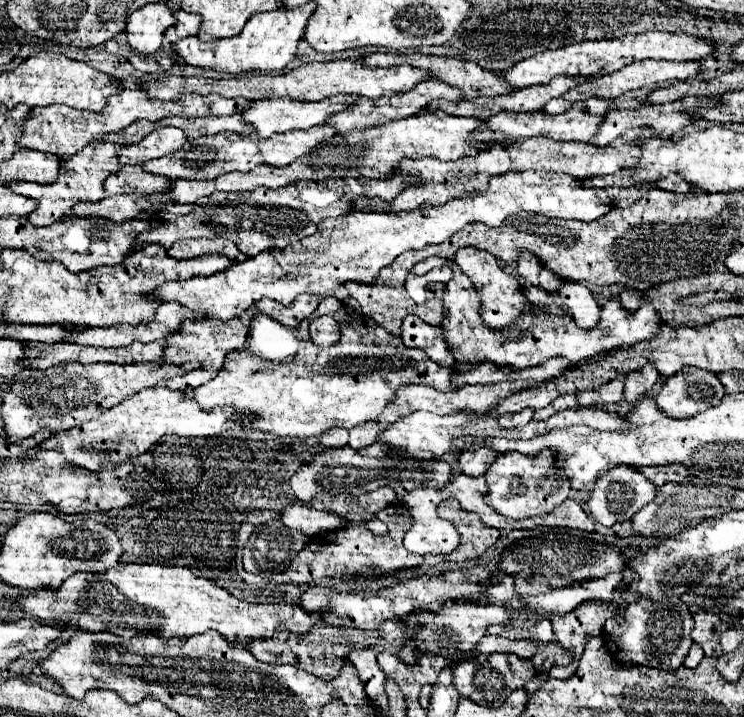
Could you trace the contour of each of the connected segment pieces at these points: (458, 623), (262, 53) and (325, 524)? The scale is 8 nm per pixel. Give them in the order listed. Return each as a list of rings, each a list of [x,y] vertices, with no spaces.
[[[455,603],[451,607],[441,607],[439,611],[423,611],[423,609],[415,611],[409,617],[405,617],[405,627],[409,631],[409,637],[403,643],[403,647],[399,649],[397,657],[405,665],[417,663],[415,651],[429,653],[429,655],[441,655],[443,659],[451,659],[451,661],[459,659],[465,653],[471,653],[477,647],[477,643],[481,641],[481,637],[487,635],[487,627],[495,625],[495,623],[509,625],[509,623],[513,623],[513,617],[497,605],[461,605],[461,603]]]
[[[305,3],[295,9],[279,7],[275,13],[255,13],[243,27],[243,31],[229,39],[217,39],[203,43],[197,37],[187,37],[171,43],[171,49],[181,55],[187,65],[213,69],[217,73],[245,73],[245,71],[281,71],[297,53],[297,43],[303,37],[305,21],[311,17],[315,3]]]
[[[296,502],[283,509],[283,525],[295,531],[301,531],[303,535],[317,535],[323,531],[341,529],[347,521],[341,515],[333,515],[327,511],[319,511],[305,504]]]

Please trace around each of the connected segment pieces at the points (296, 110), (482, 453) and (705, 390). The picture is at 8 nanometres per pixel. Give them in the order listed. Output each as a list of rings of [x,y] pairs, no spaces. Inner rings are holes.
[[[335,95],[323,101],[317,101],[317,103],[299,103],[299,101],[289,101],[287,97],[285,99],[261,99],[261,101],[253,101],[253,107],[243,111],[241,115],[249,125],[257,129],[257,133],[261,133],[263,137],[271,137],[275,133],[287,133],[287,131],[299,131],[299,129],[323,125],[331,115],[345,111],[355,101],[357,97],[353,95]]]
[[[469,445],[459,457],[459,471],[463,475],[473,475],[481,477],[489,469],[489,465],[499,457],[499,451],[487,445]]]
[[[685,367],[667,379],[661,393],[655,397],[657,407],[669,417],[693,417],[713,405],[719,405],[725,395],[717,373]]]

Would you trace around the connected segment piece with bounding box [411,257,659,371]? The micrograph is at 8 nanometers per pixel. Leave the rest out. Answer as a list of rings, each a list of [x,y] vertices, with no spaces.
[[[429,257],[417,263],[412,273],[424,275],[429,273],[429,269],[435,267],[449,267],[452,269],[453,276],[446,284],[443,292],[444,307],[448,311],[441,326],[444,337],[448,342],[451,353],[457,359],[489,359],[497,365],[511,363],[513,369],[525,369],[533,365],[541,365],[545,359],[551,359],[555,355],[567,357],[569,361],[583,361],[587,357],[593,357],[601,351],[621,347],[621,345],[635,345],[639,341],[649,341],[659,333],[659,317],[651,303],[645,303],[637,313],[629,313],[623,309],[623,305],[615,299],[603,303],[601,307],[601,321],[593,329],[581,329],[575,325],[575,321],[569,317],[567,311],[563,315],[553,315],[549,309],[539,307],[529,301],[525,307],[525,313],[513,321],[509,327],[505,327],[501,333],[489,329],[479,314],[480,297],[475,291],[474,285],[459,267],[451,259],[441,259],[441,257]]]

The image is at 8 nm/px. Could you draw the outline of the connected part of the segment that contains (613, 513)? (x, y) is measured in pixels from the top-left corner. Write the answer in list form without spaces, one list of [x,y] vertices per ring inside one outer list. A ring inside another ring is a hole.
[[[627,465],[601,475],[587,499],[593,519],[605,527],[629,521],[645,503],[645,475]]]

